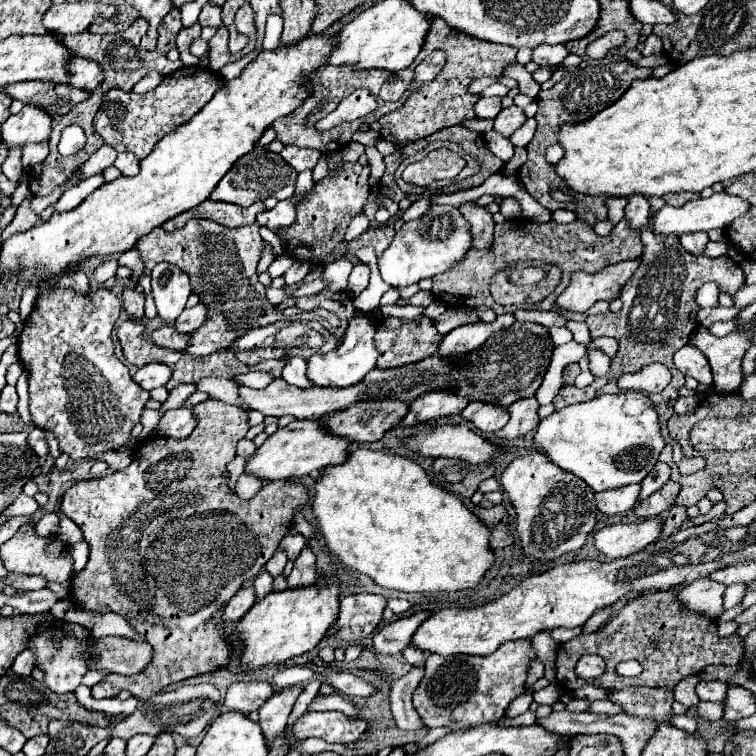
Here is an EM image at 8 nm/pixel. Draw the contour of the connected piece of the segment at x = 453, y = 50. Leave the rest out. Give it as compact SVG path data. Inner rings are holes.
M436 18L432 22L432 28L428 32L428 38L426 38L426 44L424 44L420 56L430 54L434 48L442 48L448 56L444 70L438 74L438 80L432 80L430 84L424 84L418 92L413 92L408 102L400 110L390 112L390 114L380 118L382 140L404 146L408 142L422 140L422 138L426 138L442 128L450 128L450 126L462 124L464 120L474 118L474 104L478 102L480 94L472 94L470 84L478 78L484 78L484 76L500 78L504 68L508 64L516 62L516 52L518 52L512 46L500 46L500 44L472 38L472 36L462 34L462 32L454 32L440 18Z

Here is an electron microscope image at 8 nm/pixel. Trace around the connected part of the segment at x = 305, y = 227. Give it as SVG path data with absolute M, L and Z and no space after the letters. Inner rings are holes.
M344 162L342 170L338 172L340 176L326 176L318 184L314 184L314 190L306 198L292 196L290 200L296 204L298 218L296 222L286 228L276 232L288 246L288 252L298 258L298 260L308 260L311 264L326 261L328 256L332 256L332 250L344 240L346 228L350 220L356 214L362 214L362 206L368 200L370 186L368 186L368 174L370 166L360 164L360 162Z

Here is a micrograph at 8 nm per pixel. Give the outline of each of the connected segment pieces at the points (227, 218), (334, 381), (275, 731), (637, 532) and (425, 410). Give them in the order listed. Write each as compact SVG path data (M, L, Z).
M206 200L204 204L198 204L196 208L168 220L168 224L164 224L164 228L168 232L172 232L176 228L182 228L190 218L210 218L210 220L222 224L222 226L238 228L238 226L244 226L244 224L252 224L256 220L256 214L264 212L264 210L266 210L266 206L262 202L256 202L250 208L242 208L242 206L236 206L236 204Z
M356 310L348 322L342 344L332 352L326 352L326 354L316 352L310 356L308 370L306 370L308 380L312 380L312 384L316 384L316 386L328 386L328 388L346 388L346 386L358 384L374 368L376 358L378 358L378 352L372 346L376 326L378 326L378 320L374 318L372 312Z
M290 686L284 690L276 690L258 710L260 714L260 728L266 736L266 740L274 740L280 732L284 732L284 726L288 722L288 716L292 712L292 706L304 686Z
M648 518L634 524L606 526L596 534L596 548L608 558L626 558L656 542L662 534L662 518Z
M450 390L442 392L428 392L420 396L418 400L410 402L410 412L404 418L404 428L422 424L422 422L432 422L438 418L450 418L460 414L468 406L468 398L456 396Z

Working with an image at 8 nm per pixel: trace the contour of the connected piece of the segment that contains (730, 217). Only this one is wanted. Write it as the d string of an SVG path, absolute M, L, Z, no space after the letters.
M718 192L712 194L710 198L700 198L700 200L690 200L680 208L664 206L656 216L654 216L654 232L658 234L684 234L684 232L698 232L698 230L712 230L712 228L728 228L738 216L746 214L750 204L746 200L740 200L738 196L732 196L728 192Z

